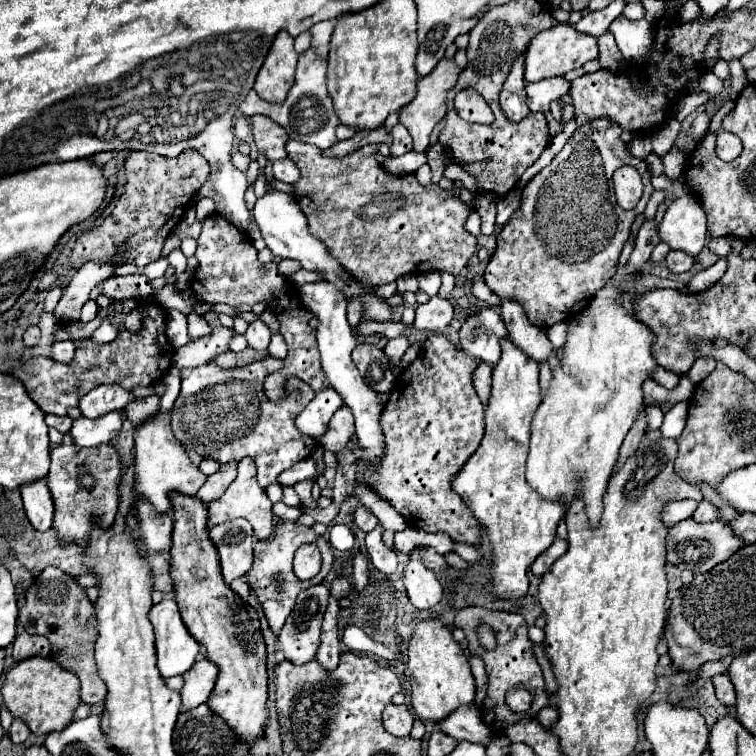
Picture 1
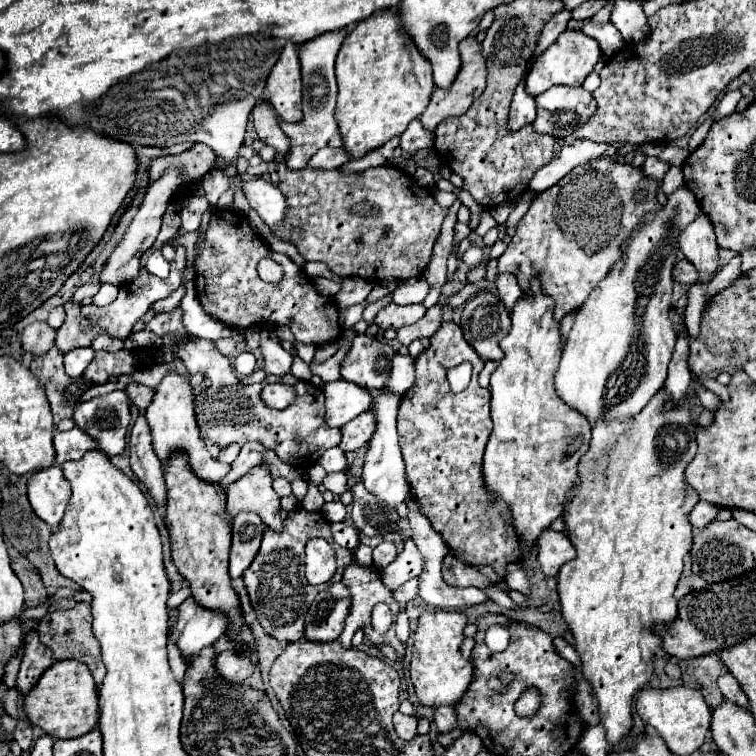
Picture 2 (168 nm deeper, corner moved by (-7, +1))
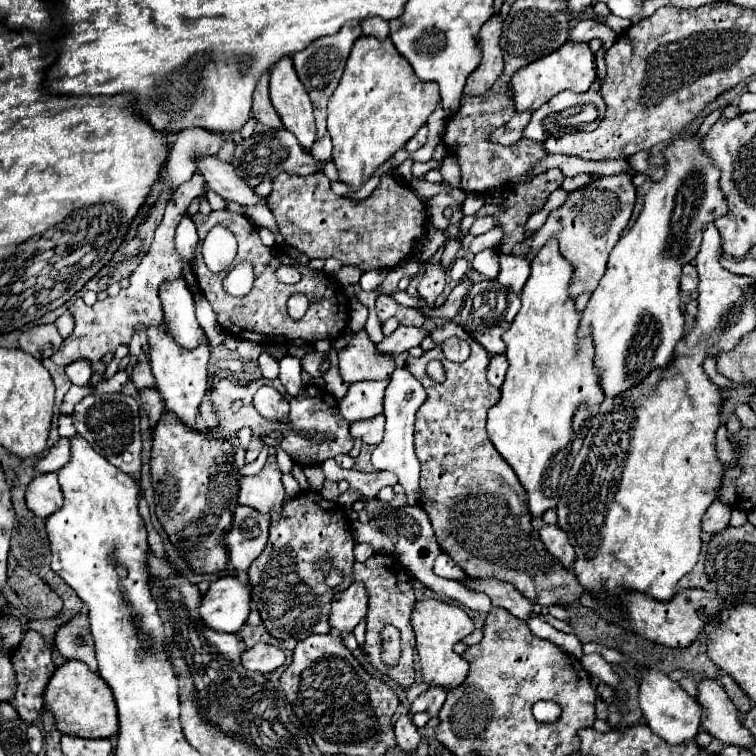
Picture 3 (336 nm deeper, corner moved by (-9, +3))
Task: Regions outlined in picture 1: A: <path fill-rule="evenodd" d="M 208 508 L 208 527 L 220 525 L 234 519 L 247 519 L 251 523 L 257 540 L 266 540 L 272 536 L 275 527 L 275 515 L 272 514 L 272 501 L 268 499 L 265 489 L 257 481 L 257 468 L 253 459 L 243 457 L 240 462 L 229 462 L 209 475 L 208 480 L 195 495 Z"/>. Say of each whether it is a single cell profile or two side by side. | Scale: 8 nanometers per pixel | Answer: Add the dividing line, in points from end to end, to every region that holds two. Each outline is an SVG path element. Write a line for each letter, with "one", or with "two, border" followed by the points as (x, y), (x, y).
A: two, border (238, 462), (236, 465), (236, 475), (232, 482), (220, 496), (206, 503)

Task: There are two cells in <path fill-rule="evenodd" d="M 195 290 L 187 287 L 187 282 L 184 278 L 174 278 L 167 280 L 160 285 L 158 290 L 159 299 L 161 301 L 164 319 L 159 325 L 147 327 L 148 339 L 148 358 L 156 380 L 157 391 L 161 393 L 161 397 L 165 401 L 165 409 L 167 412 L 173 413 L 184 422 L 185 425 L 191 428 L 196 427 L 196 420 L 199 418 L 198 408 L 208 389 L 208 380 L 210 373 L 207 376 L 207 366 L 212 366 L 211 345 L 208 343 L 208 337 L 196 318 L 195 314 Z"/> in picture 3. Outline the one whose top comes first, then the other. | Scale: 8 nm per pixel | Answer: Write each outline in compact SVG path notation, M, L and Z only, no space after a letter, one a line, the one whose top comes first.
M182 277L163 282L158 290L165 325L175 343L188 350L208 341L196 318L194 293Z
M162 320L159 325L147 327L147 339L149 351L148 358L150 359L150 365L156 380L155 386L165 401L166 411L178 416L178 418L183 421L185 425L195 428L196 420L199 418L198 408L200 408L199 405L206 394L206 390L208 389L207 383L210 378L210 373L207 376L207 366L209 366L209 363L210 368L212 366L212 350L210 343L202 341L198 344L198 346L196 346L196 348L192 348L191 350L183 348L179 344L175 343L175 339L173 339L173 335L171 335L171 332L165 325L164 320Z

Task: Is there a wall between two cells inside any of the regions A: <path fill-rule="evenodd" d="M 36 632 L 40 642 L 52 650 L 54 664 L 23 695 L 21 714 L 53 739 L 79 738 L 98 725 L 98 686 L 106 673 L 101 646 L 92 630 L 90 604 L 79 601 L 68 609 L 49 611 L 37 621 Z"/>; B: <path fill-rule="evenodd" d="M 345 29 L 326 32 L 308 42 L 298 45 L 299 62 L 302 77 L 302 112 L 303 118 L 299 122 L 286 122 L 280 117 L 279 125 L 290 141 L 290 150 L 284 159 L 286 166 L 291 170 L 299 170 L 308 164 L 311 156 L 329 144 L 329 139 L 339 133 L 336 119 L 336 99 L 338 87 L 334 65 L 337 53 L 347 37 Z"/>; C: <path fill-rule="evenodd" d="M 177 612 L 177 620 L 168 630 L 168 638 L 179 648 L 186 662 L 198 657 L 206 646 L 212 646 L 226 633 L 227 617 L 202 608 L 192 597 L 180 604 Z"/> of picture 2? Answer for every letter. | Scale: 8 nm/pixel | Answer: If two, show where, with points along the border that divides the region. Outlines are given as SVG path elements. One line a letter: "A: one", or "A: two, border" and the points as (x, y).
A: two, border (54, 661), (63, 659), (77, 659), (81, 661), (87, 667), (97, 687)
B: one
C: one

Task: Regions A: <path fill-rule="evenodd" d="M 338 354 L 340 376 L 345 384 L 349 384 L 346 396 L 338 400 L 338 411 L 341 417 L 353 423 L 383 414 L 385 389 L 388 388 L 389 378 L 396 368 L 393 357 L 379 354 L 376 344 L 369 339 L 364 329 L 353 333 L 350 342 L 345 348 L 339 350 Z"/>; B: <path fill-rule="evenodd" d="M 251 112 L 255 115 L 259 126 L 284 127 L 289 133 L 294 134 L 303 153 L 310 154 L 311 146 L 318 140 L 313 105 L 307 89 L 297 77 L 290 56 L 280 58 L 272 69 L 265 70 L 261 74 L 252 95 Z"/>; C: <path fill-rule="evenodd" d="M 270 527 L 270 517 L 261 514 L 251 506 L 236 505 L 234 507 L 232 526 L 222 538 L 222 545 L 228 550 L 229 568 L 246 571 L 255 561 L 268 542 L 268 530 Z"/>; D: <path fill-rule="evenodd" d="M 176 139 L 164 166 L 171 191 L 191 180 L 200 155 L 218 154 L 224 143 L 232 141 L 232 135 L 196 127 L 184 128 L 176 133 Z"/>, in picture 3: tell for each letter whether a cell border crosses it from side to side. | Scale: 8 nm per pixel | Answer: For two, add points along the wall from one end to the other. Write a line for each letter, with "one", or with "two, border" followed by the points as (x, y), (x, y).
A: two, border (388, 378), (362, 380), (349, 385)
B: two, border (270, 70), (269, 99), (282, 126)
C: one
D: one

